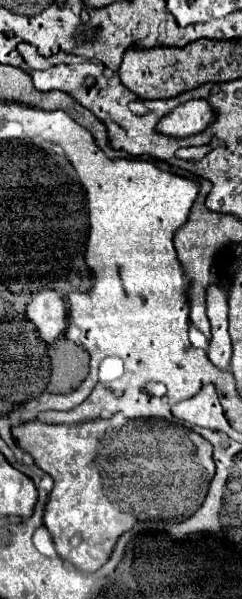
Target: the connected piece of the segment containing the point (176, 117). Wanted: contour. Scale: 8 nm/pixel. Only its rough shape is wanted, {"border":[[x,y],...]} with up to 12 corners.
{"border":[[190,100],[166,114],[158,132],[184,138],[202,132],[214,112]]}

